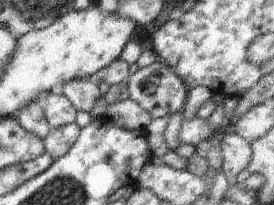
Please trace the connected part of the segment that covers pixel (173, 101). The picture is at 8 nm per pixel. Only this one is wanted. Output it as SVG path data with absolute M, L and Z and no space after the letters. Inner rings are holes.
M162 60L128 77L128 96L153 119L169 117L181 112L188 94L188 86Z

